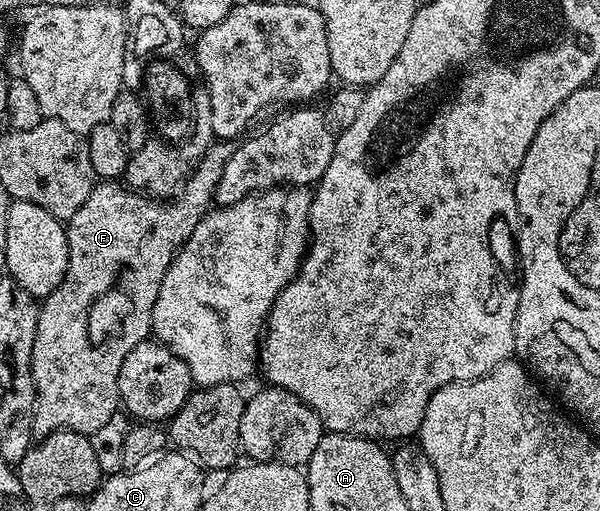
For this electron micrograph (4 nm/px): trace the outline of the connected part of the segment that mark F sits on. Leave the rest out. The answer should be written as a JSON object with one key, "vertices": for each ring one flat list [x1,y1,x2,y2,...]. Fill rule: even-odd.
{"vertices":[[214,143,206,151,205,157,197,164,196,171,190,175,188,181,181,186,179,192,172,199,154,199,144,192,134,191,126,187,120,180,105,179,100,183,94,184,87,203,83,203,83,207,79,207,79,211,75,211,75,215,68,217,65,230,67,243,69,244,67,275,65,276,65,282,50,297,46,297,40,302,35,343,31,347,34,438,46,437,57,429,70,429,76,433,92,435,95,431,99,431,99,427,103,427,103,423,107,423,112,417,118,416,119,398,117,396,117,388,119,387,119,367,123,367,123,359,127,359,127,355,131,355,131,351,135,351,135,347,139,347,139,343,143,343,150,336,153,328,153,308,155,307,155,299,159,295,159,283,163,283,163,275,167,275,167,271,173,262,173,256,181,249,181,244,191,235,191,231,195,231,199,219,203,219,214,204,217,188,219,187,219,179,223,179,223,167,227,167,227,159,231,159,233,151,234,146,232,144]]}

